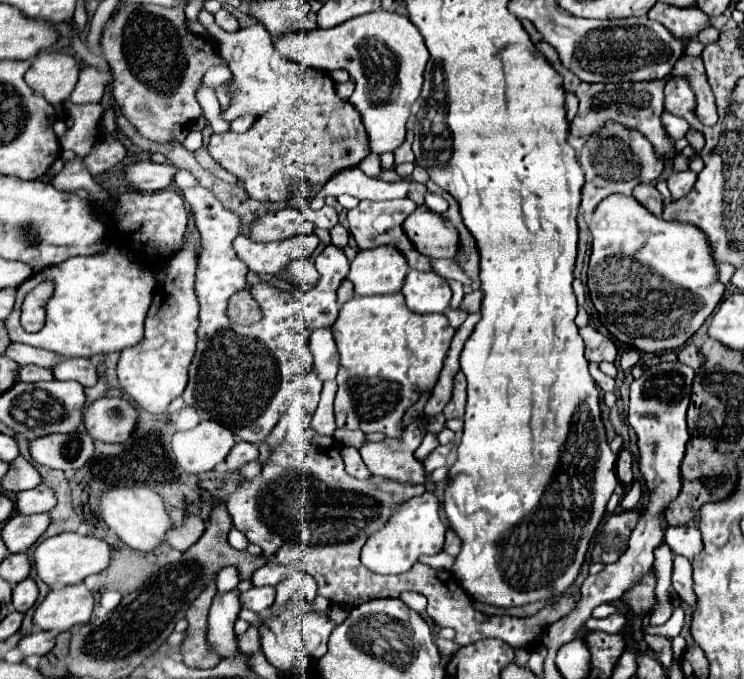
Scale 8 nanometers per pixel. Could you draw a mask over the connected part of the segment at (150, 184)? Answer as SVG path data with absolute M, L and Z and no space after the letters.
M139 161L139 163L133 163L125 169L125 177L135 189L153 193L153 191L167 189L173 183L177 171L179 169L171 163L159 165L153 161Z

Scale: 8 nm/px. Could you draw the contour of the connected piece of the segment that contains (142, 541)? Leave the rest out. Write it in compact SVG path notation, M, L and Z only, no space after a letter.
M147 485L111 487L101 493L99 509L101 509L101 517L107 523L107 527L113 529L123 543L127 543L129 547L139 549L139 551L155 549L163 541L163 535L169 529L169 515L165 511L163 501Z

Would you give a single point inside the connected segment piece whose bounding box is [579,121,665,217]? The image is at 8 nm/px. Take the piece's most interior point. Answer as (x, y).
(616, 159)

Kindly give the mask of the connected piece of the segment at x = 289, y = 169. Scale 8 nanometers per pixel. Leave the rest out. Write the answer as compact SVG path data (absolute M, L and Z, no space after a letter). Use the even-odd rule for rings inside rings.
M285 61L285 83L277 83L277 87L275 87L277 103L275 103L275 107L273 107L271 111L267 111L265 115L261 115L259 119L255 119L255 123L251 125L251 129L247 129L247 131L241 133L241 135L233 133L233 131L227 131L227 133L221 133L221 135L211 135L211 141L209 141L209 153L211 153L211 157L213 157L221 167L225 167L227 171L231 171L231 173L243 183L243 187L245 187L245 191L249 193L249 197L259 199L259 201L285 201L285 199L291 199L293 195L291 195L291 191L289 191L289 185L291 185L295 179L299 179L299 177L311 179L313 185L325 185L337 171L347 169L347 167L357 167L357 165L369 155L369 137L367 137L367 133L365 133L361 115L359 115L359 113L355 115L355 107L353 107L349 101L343 101L343 99L335 93L335 83L333 83L333 79L331 79L329 75L325 77L321 71L319 71L319 73L305 73L305 67L299 65L299 63L291 63L291 65L289 65L289 61ZM291 65L297 65L299 71L303 71L303 83L301 83L300 87L297 86L297 83L291 83Z

